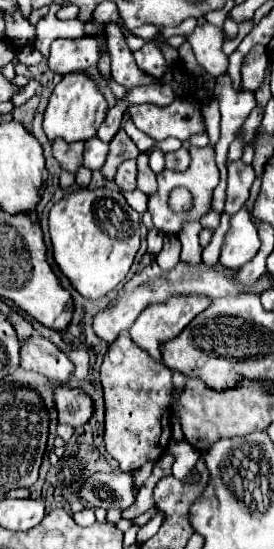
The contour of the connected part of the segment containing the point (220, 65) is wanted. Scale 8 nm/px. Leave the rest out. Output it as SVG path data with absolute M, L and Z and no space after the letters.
M213 24L197 26L195 32L189 36L189 44L193 46L197 62L213 76L221 76L227 70L227 56L221 52L223 32Z

